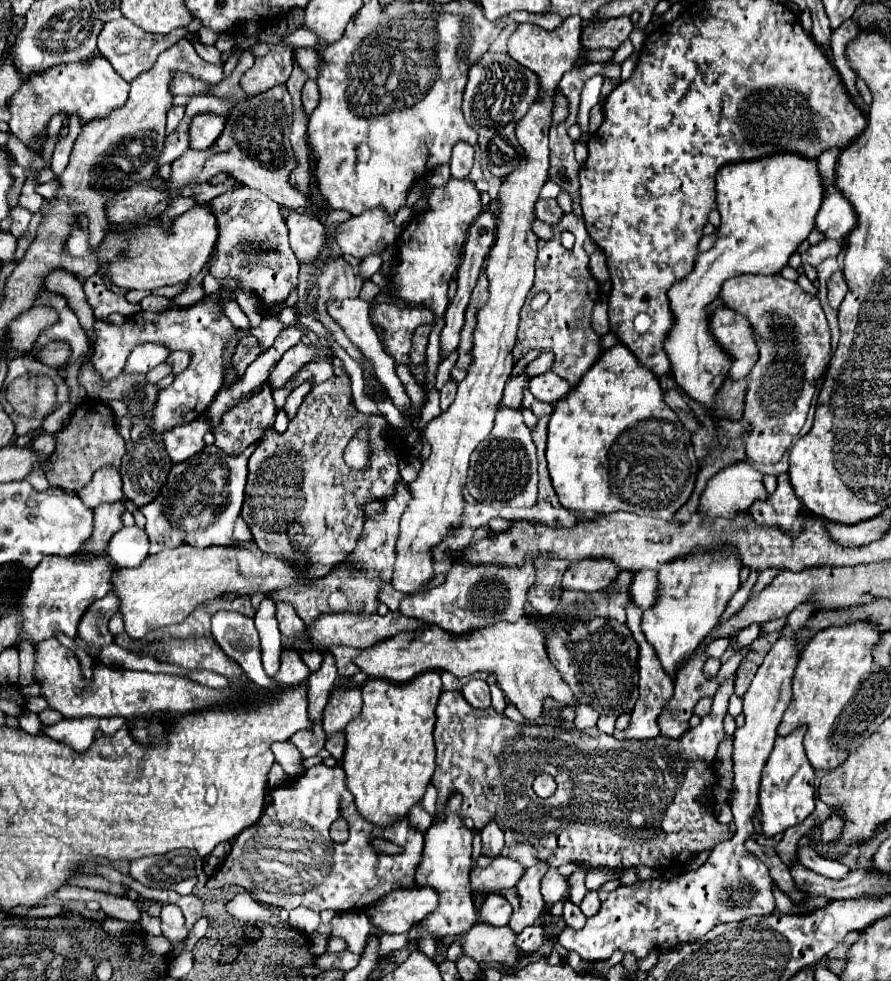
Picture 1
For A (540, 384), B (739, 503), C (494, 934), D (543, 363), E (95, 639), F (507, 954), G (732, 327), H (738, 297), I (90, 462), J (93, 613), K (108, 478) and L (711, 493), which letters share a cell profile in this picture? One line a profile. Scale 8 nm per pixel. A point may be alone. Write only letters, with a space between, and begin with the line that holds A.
A
B L
C F
D
E J
G
H
I
K

